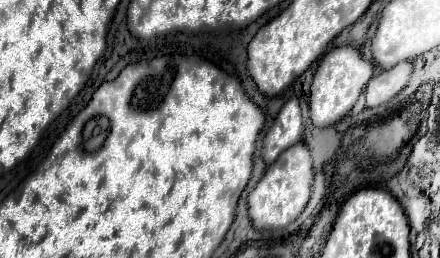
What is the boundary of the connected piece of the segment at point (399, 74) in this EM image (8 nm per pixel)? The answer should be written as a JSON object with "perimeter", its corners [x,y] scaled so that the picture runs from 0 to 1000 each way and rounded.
{"perimeter":[[[909,240],[886,271],[873,271],[864,295],[845,302],[832,333],[832,411],[864,411],[909,364],[936,287],[936,240]]]}

